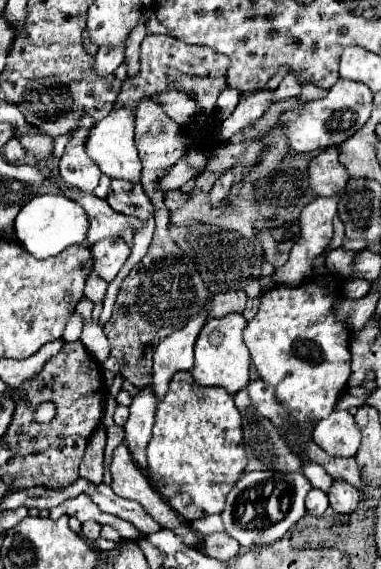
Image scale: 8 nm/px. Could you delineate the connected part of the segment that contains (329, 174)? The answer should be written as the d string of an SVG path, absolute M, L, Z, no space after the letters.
M336 148L322 150L308 164L310 188L316 196L332 196L334 192L342 192L348 182L348 172L338 160Z

